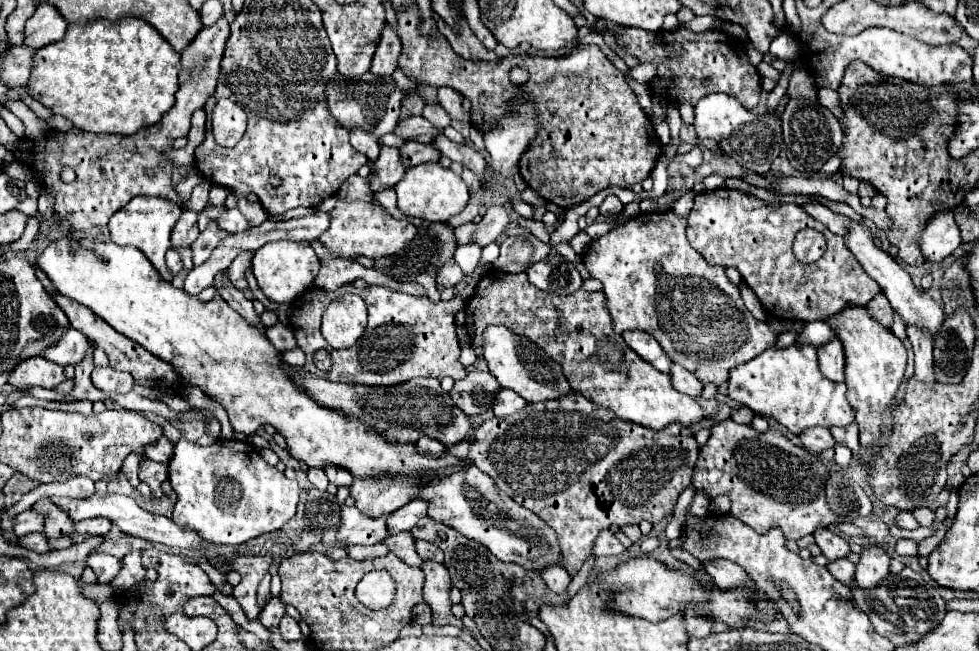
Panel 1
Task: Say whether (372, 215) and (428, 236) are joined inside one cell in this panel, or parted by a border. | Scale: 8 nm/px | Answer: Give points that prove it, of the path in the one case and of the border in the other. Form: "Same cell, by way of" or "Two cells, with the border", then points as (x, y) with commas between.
Two cells, with the border (374, 261), (395, 254), (395, 252), (402, 250), (416, 238), (418, 228), (409, 218)

